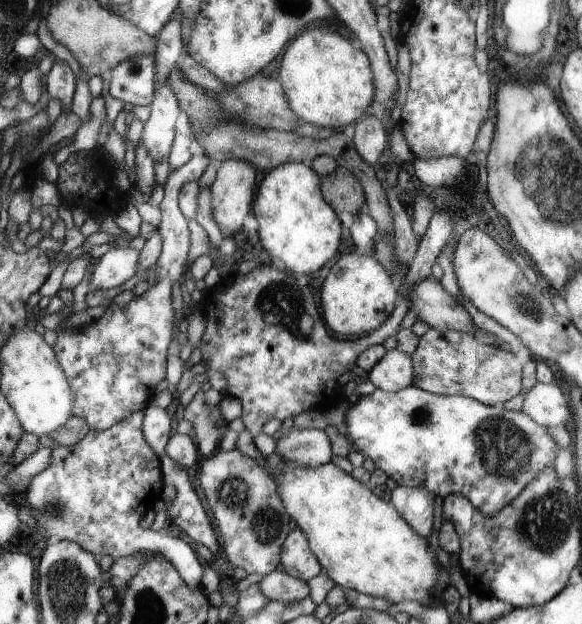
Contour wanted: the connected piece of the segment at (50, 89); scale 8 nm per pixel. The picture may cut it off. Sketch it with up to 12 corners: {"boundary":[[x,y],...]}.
{"boundary":[[67,62],[45,75],[46,95],[71,113],[77,79]]}

